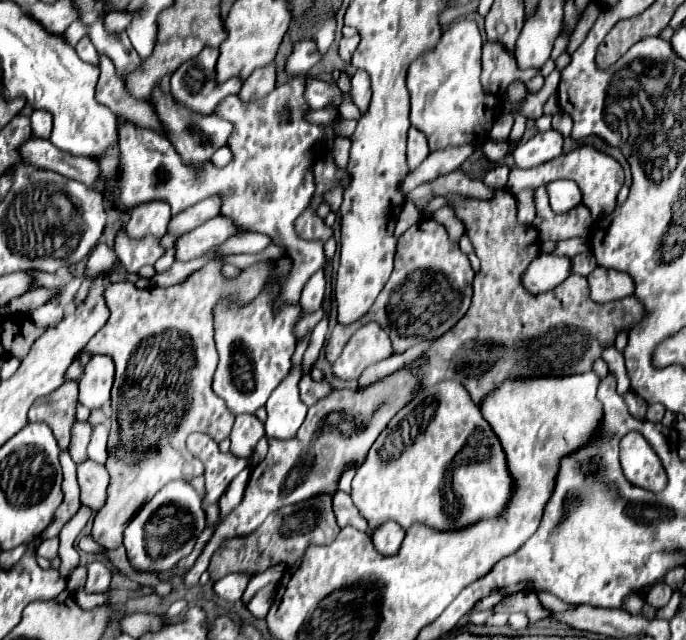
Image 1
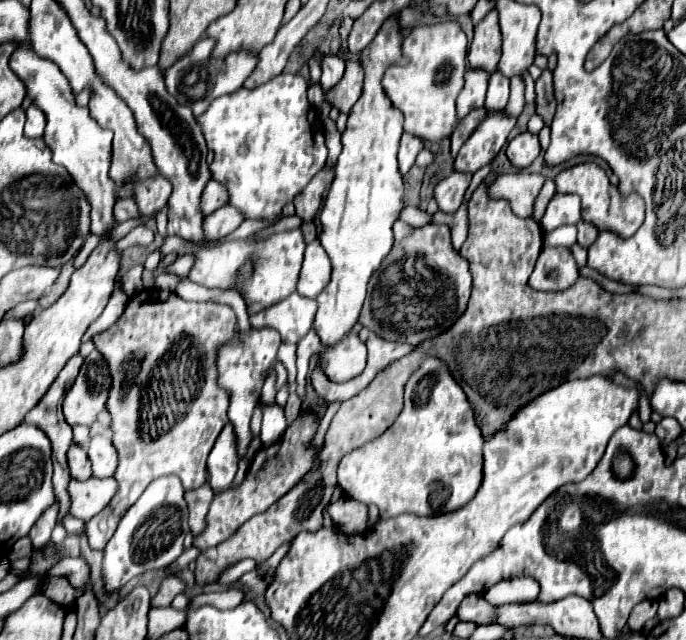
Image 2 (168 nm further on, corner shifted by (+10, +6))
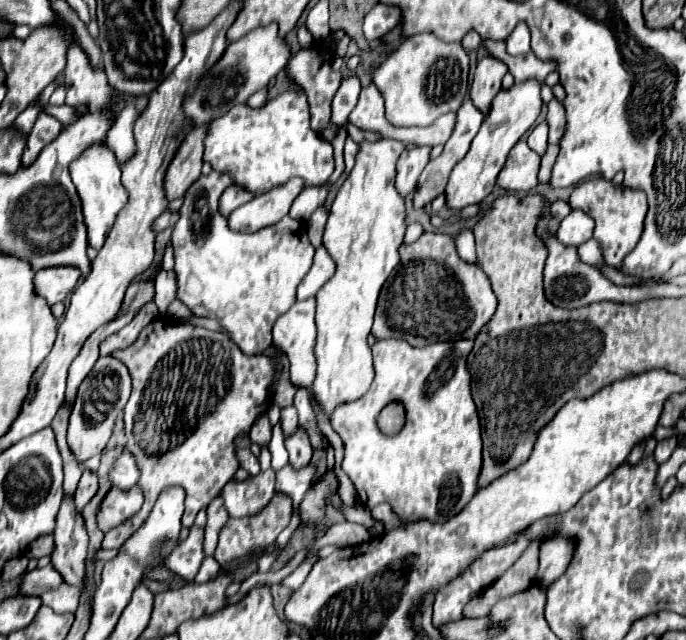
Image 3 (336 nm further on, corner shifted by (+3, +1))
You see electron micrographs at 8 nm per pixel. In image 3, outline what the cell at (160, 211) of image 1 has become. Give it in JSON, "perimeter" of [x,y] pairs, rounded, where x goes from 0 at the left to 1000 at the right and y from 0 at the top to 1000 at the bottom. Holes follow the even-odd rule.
{"perimeter":[[[303,194],[286,197],[271,213],[271,219],[259,231],[254,250],[248,253],[245,269],[242,269],[242,288],[239,288],[248,316],[257,309],[265,309],[268,300],[289,281],[292,263],[294,263],[292,253],[294,253],[300,206],[303,206]]]}

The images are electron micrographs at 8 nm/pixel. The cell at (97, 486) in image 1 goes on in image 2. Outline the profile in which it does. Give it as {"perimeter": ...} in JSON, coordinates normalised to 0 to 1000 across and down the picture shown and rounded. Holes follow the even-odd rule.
{"perimeter":[[[130,745],[127,752],[103,748],[101,752],[103,795],[101,798],[118,814],[130,814],[162,783],[168,767],[171,767],[171,755],[162,745],[159,748]]]}

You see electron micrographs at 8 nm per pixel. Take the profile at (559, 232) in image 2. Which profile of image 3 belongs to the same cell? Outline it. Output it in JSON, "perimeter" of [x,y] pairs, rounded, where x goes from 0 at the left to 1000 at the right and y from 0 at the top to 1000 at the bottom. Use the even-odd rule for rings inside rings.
{"perimeter":[[[857,375],[854,381],[848,381],[843,388],[843,397],[845,403],[854,409],[854,413],[866,413],[866,419],[878,419],[880,416],[880,400],[878,400],[878,388],[869,375]]]}

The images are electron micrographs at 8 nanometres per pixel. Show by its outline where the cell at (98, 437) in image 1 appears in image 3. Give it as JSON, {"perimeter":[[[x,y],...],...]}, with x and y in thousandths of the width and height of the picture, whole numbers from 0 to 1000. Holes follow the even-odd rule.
{"perimeter":[[[181,706],[166,722],[166,728],[160,734],[160,744],[166,750],[166,759],[172,759],[172,763],[192,763],[201,753],[201,747],[204,747],[201,728],[195,722],[195,713],[190,706]]]}

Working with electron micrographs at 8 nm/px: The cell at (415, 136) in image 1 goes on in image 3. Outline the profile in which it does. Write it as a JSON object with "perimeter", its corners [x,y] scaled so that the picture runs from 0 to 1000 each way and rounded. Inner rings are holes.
{"perimeter":[[[603,228],[586,238],[586,244],[577,253],[577,284],[574,284],[577,300],[583,300],[583,306],[595,306],[601,300],[624,250],[627,250],[624,228]]]}

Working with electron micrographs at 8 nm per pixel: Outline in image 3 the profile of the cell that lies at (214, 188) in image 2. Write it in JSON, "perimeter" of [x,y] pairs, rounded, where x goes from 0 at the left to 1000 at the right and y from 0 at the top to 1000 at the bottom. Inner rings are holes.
{"perimeter":[[[338,288],[321,306],[321,331],[327,338],[335,338],[347,322],[353,322],[364,313],[367,313],[367,300],[362,300],[359,294],[350,294],[350,288]]]}

